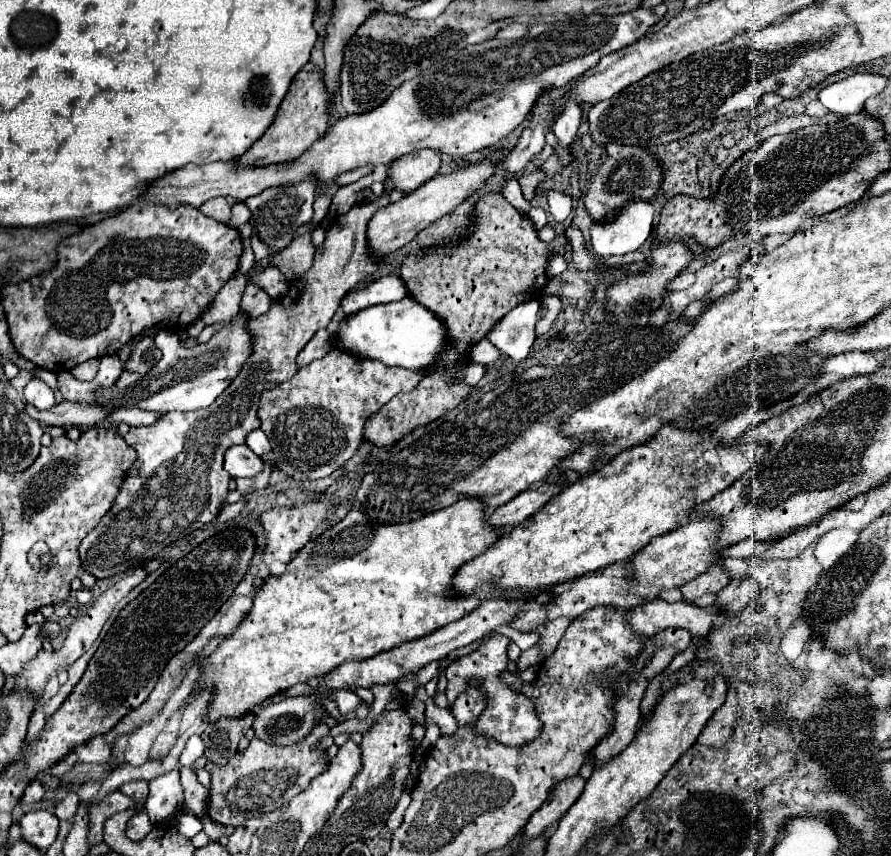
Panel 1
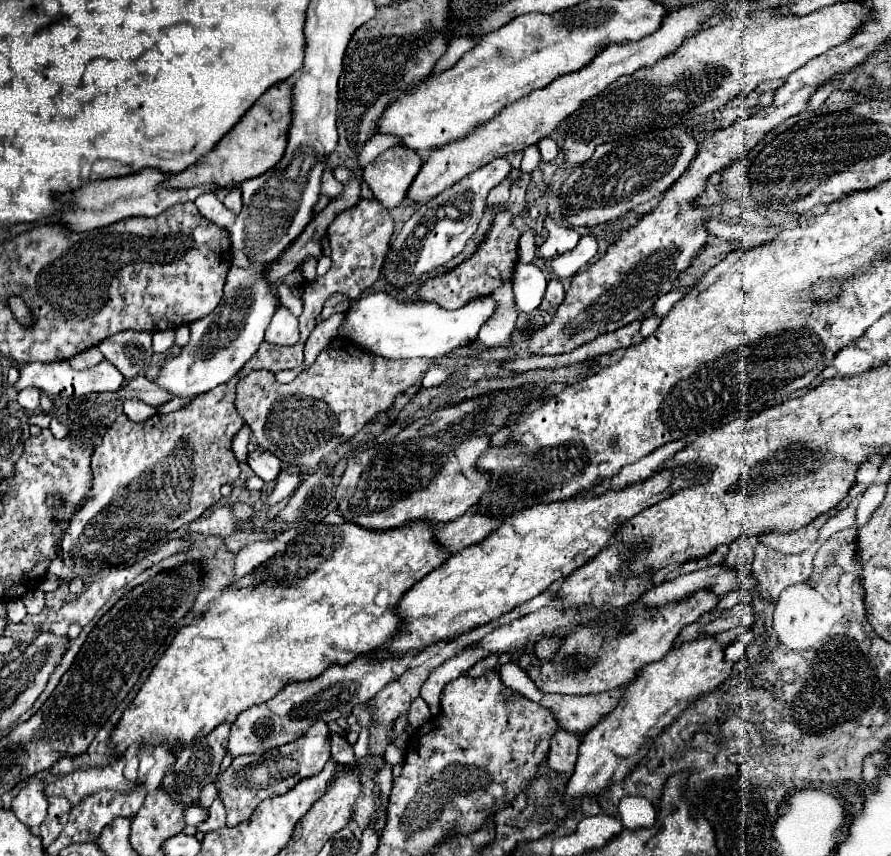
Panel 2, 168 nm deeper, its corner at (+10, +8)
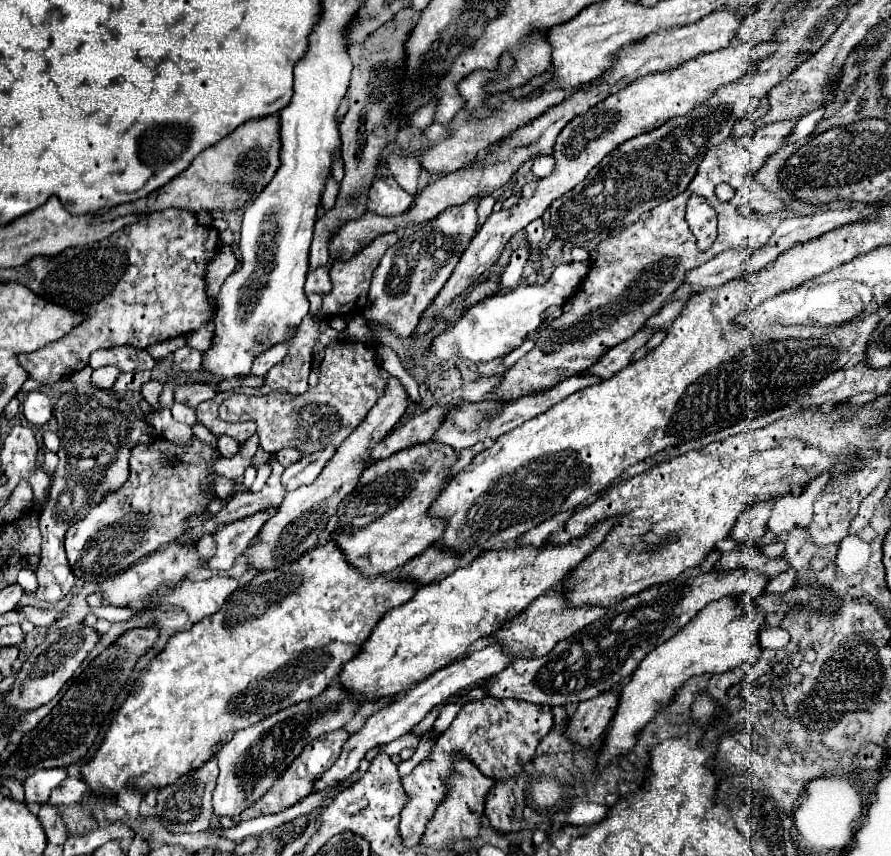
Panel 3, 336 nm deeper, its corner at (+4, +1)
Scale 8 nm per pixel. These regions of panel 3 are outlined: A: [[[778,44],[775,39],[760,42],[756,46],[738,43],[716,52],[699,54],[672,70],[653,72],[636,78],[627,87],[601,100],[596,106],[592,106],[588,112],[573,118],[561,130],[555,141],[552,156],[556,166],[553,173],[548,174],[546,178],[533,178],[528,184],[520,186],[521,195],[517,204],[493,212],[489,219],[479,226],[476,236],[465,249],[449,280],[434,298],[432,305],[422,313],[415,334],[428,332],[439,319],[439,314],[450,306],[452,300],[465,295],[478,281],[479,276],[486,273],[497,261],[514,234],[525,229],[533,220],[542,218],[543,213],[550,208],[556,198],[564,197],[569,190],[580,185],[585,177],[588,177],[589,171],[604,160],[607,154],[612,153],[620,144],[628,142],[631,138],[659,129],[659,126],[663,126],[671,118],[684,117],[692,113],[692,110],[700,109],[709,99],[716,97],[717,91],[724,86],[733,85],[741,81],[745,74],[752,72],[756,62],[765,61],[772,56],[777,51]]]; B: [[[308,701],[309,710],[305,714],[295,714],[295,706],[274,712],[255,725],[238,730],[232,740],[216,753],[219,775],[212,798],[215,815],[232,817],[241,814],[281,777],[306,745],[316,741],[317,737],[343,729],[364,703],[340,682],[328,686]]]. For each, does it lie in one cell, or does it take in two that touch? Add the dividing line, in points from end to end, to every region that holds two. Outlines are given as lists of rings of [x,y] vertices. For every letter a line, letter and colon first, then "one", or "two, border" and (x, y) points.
A: one
B: one

